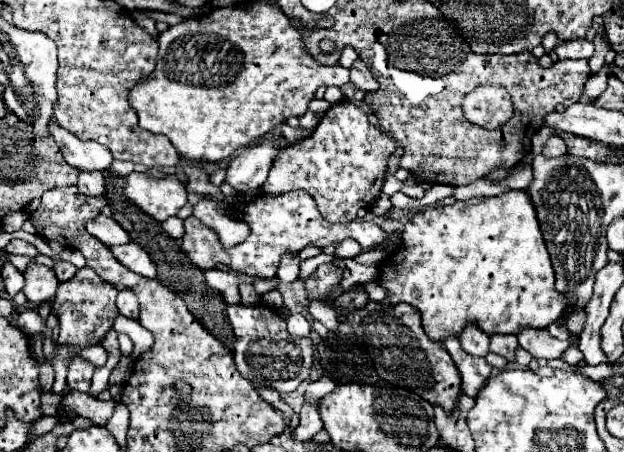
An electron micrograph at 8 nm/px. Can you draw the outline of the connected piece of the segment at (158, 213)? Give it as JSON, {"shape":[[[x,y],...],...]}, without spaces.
{"shape":[[[131,173],[127,177],[125,195],[133,205],[157,221],[177,215],[187,203],[187,187],[175,175],[153,179],[145,173]]]}

